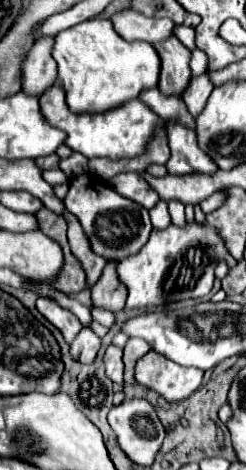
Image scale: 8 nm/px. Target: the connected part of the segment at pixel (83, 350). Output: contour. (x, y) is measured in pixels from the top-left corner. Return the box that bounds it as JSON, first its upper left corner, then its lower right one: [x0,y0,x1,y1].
[70,327,100,363]

